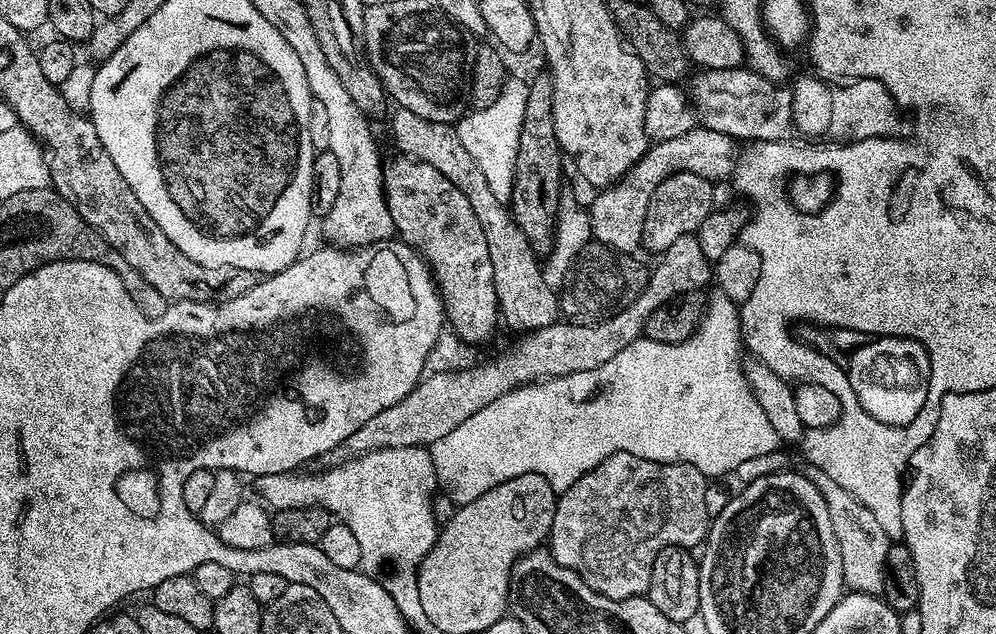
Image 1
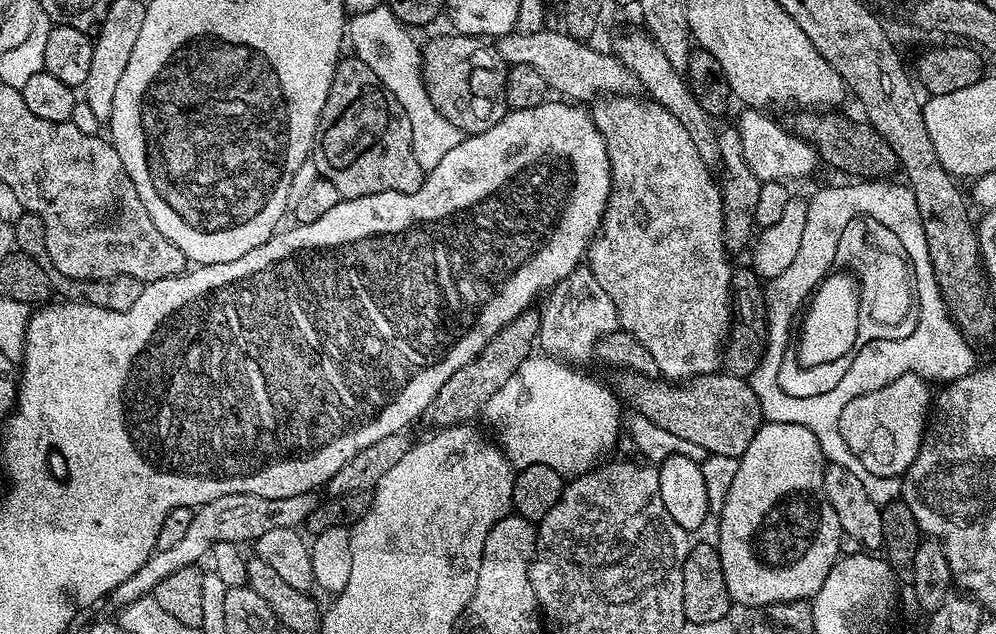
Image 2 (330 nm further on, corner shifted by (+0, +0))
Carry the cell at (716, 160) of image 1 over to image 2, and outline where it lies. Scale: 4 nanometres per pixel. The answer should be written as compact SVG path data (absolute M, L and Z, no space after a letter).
M581 266L569 274L562 283L551 289L548 301L540 312L538 348L541 353L555 356L561 362L580 362L596 351L596 345L606 334L620 328L620 319L614 302L594 278L592 269Z

